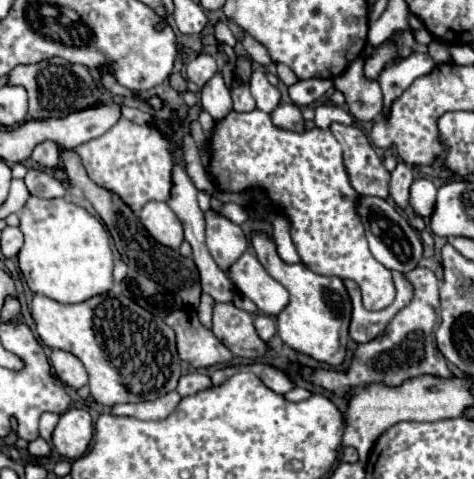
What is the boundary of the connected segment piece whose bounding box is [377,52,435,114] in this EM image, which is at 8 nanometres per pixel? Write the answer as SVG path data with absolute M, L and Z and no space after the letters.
M413 52L411 56L395 62L393 66L385 68L381 74L379 74L379 84L381 84L381 90L383 90L383 100L385 100L385 110L383 114L389 112L389 106L391 102L401 96L417 76L425 76L433 70L435 62L431 60L429 54L421 54L421 52Z

